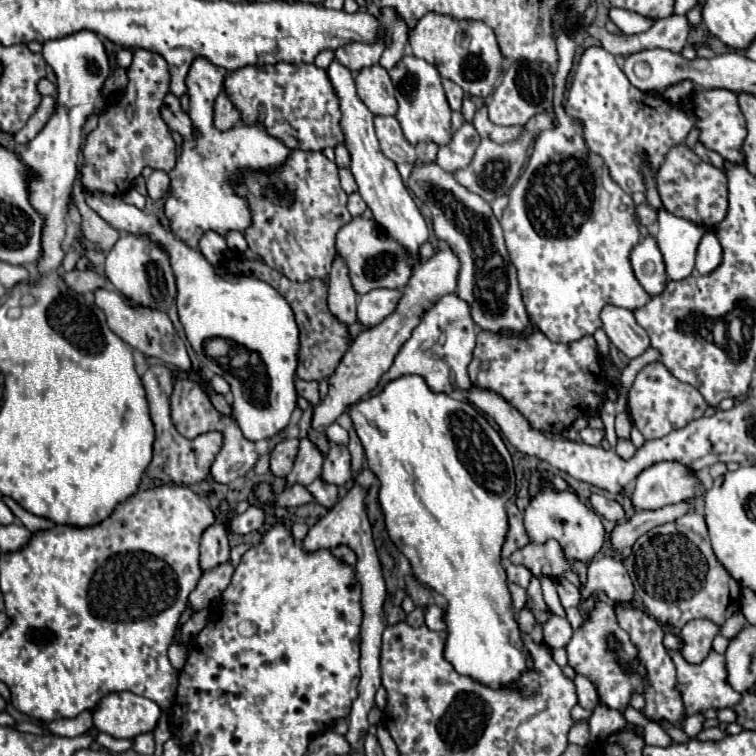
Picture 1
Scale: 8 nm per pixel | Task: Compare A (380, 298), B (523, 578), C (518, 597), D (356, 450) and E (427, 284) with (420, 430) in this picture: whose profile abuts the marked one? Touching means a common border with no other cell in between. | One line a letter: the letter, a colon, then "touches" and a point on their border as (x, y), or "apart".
A: apart
B: touches (506, 574)
C: touches (511, 597)
D: touches (361, 444)
E: touches (355, 403)

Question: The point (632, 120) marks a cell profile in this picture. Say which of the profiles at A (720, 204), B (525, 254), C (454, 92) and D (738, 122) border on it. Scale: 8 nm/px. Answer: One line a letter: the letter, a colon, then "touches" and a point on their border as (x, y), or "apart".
A: touches (667, 153)
B: touches (589, 147)
C: apart
D: touches (694, 115)

